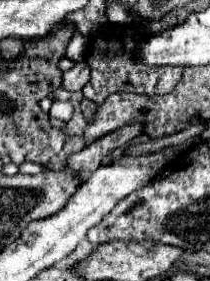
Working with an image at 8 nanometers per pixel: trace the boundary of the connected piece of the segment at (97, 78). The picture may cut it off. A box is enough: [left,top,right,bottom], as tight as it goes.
[83,25,185,103]

